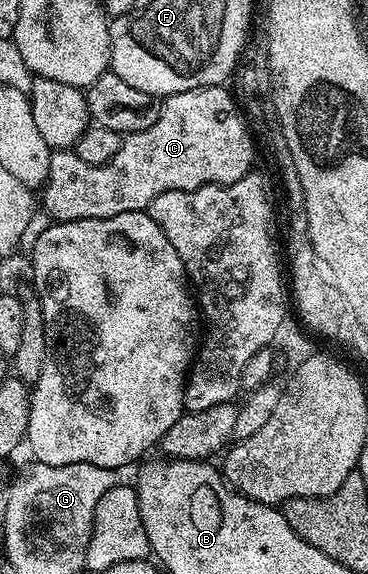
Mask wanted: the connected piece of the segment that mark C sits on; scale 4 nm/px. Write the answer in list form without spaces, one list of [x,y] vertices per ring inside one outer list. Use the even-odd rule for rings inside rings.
[[[203,86],[199,90],[186,90],[169,94],[162,99],[161,116],[153,128],[126,135],[113,160],[100,166],[85,164],[71,150],[56,150],[51,155],[49,176],[41,187],[43,210],[55,222],[72,222],[82,218],[112,218],[121,212],[146,211],[147,206],[161,192],[196,190],[202,186],[228,186],[252,173],[255,162],[255,142],[251,130],[243,119],[240,103],[230,89]]]

